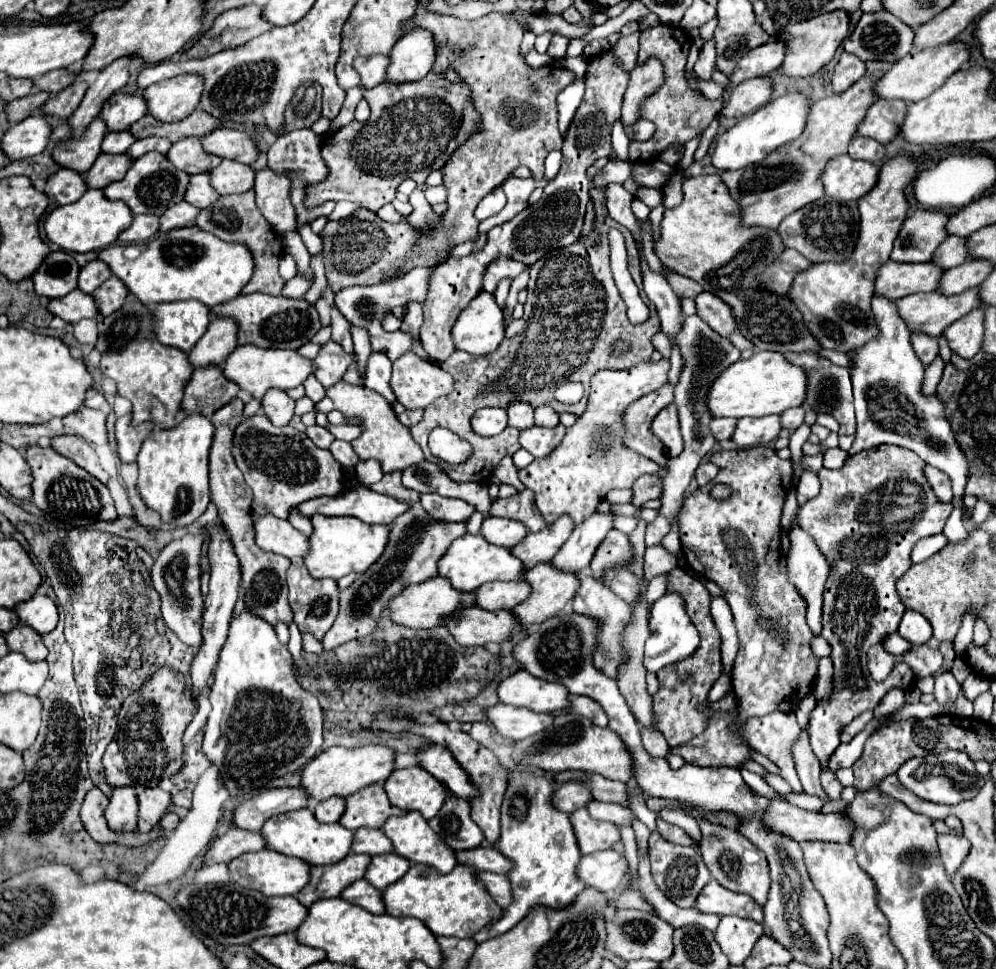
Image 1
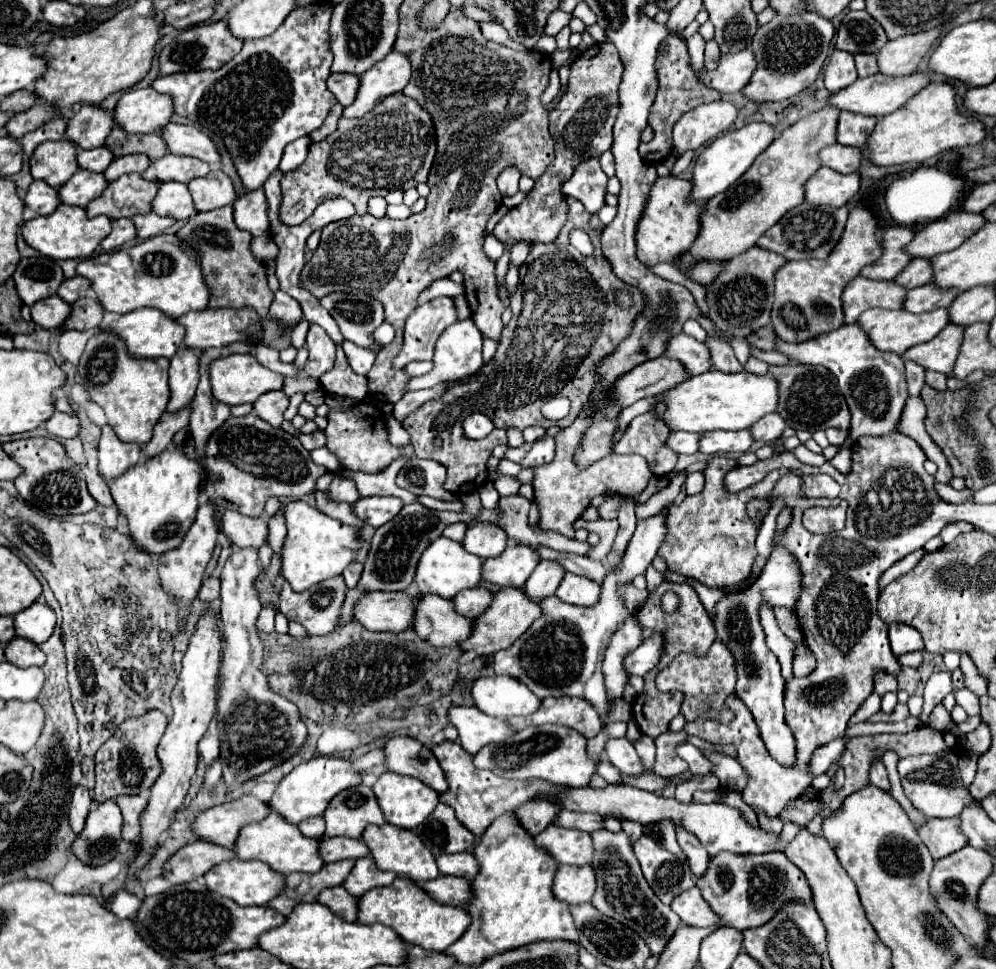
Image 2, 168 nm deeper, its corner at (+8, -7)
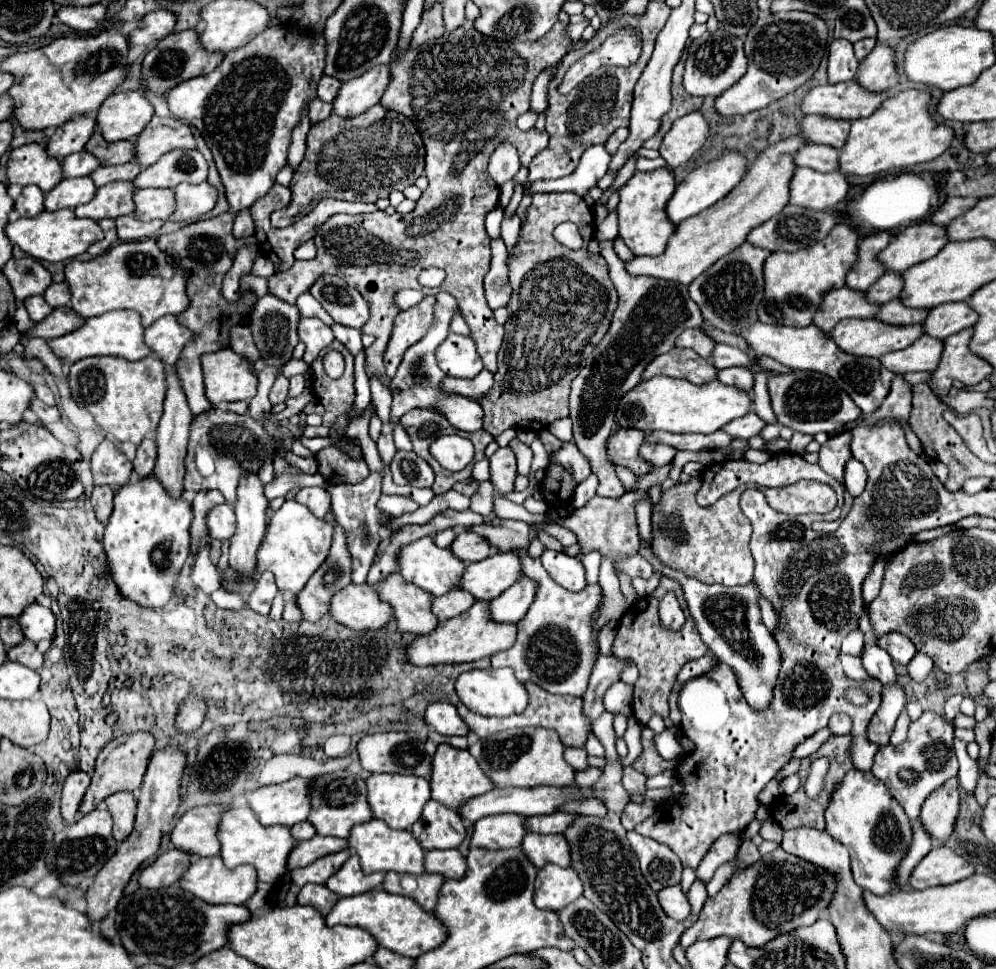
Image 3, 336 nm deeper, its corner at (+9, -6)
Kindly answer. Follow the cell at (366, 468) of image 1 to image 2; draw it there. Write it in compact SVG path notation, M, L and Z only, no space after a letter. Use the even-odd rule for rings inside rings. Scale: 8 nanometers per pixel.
M343 476L333 478L333 482L325 490L325 494L333 502L349 502L349 504L353 504L359 498L359 492L355 488L355 482L349 480L349 478L343 478Z

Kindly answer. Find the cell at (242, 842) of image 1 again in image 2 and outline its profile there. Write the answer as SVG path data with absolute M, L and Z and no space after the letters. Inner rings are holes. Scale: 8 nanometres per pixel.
M195 840L165 860L163 878L171 884L191 882L201 878L205 870L213 868L213 864L231 858L233 858L233 850L221 848L217 844L209 844L205 840Z

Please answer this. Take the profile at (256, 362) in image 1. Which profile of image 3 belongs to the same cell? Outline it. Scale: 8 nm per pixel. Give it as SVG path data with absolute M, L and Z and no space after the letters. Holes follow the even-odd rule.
M230 347L202 357L206 397L212 405L250 401L256 395L258 377L254 367Z

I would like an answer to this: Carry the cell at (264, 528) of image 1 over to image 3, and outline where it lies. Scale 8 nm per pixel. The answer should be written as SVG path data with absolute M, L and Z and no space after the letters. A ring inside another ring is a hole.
M224 503L208 513L208 529L212 539L230 539L236 533L236 517L232 505Z

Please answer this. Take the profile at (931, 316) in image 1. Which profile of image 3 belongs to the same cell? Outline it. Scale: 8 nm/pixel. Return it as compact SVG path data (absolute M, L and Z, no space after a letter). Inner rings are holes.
M844 319L828 335L834 337L838 347L846 353L882 357L884 353L912 345L920 335L924 335L924 327L920 323L888 327L888 323L880 323L878 319Z

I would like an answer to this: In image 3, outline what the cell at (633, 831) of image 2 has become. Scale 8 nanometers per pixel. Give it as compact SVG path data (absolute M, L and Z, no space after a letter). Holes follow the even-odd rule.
M642 801L642 803L628 803L626 809L622 811L622 825L626 831L632 831L638 823L648 819L656 811L654 801Z

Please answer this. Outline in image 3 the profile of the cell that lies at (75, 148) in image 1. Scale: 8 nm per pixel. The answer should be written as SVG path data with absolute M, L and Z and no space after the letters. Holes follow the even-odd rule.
M28 143L10 153L8 185L38 185L44 193L48 193L62 179L62 161L50 157L44 145Z

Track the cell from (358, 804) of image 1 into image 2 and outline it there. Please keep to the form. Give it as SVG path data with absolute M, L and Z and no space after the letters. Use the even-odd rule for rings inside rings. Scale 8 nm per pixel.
M359 784L347 788L333 796L325 814L325 836L347 836L347 838L361 838L361 832L369 824L385 824L383 812L377 804L377 798L371 788Z

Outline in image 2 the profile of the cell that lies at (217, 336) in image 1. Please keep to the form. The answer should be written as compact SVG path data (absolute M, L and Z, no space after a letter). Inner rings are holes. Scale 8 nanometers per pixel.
M179 348L175 356L171 358L169 366L169 404L167 412L175 414L189 406L189 402L195 396L197 388L197 358L199 352L185 352L185 348Z

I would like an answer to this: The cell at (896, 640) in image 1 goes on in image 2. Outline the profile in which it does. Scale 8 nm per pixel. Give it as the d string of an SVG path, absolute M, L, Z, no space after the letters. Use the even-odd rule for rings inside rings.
M911 652L909 656L899 656L897 658L901 666L909 666L909 668L919 668L923 664L923 652Z

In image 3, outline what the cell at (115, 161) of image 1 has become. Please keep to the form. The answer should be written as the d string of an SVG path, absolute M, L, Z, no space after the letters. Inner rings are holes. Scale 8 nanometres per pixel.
M72 177L72 179L62 179L52 191L46 193L44 207L46 211L58 211L58 209L74 209L82 203L88 203L94 199L96 185L92 183L90 177Z

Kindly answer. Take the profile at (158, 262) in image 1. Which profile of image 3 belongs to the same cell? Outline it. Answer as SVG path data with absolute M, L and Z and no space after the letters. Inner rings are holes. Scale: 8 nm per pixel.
M156 237L120 243L88 261L70 261L64 273L72 289L70 307L86 319L114 309L134 309L142 315L142 325L150 327L156 319L168 313L178 315L188 309L188 271L178 267L170 255L160 251Z

